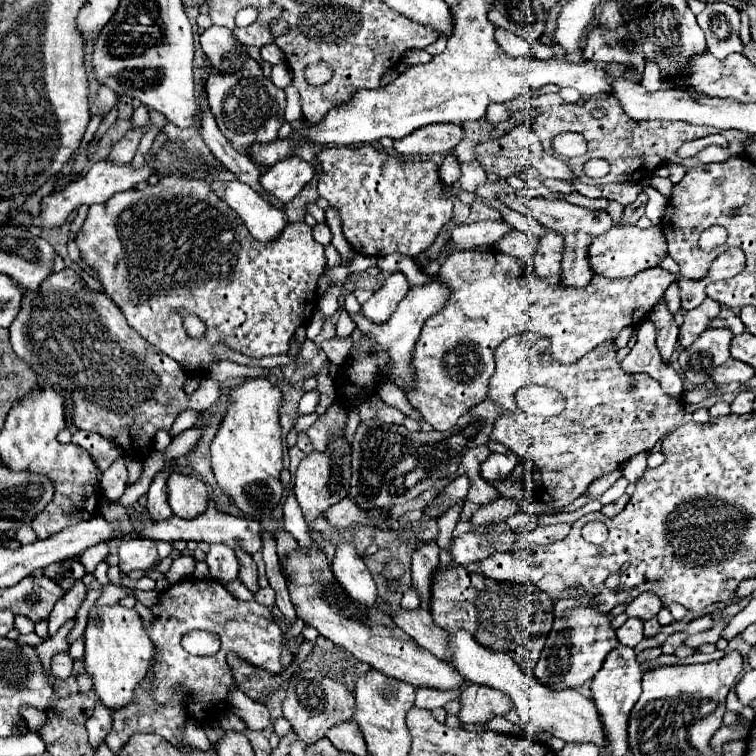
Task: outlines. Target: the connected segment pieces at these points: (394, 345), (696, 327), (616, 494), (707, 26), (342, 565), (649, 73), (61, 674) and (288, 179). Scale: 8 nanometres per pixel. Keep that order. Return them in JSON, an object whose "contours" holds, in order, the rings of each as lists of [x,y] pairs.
{"contours":[[[[431,281],[427,285],[421,285],[421,287],[415,287],[415,289],[409,289],[409,293],[401,299],[401,303],[397,305],[395,313],[391,315],[391,319],[387,323],[381,323],[381,325],[375,325],[367,319],[363,319],[361,313],[357,315],[349,315],[357,327],[369,335],[383,351],[385,355],[389,357],[389,375],[393,377],[395,385],[405,393],[409,395],[413,391],[413,385],[417,383],[415,379],[415,367],[411,363],[411,357],[413,357],[413,351],[415,351],[415,345],[417,345],[417,339],[419,339],[419,333],[421,333],[421,327],[425,323],[427,317],[435,315],[435,311],[443,309],[443,303],[447,301],[447,295],[449,295],[449,289],[439,283],[439,281]]],[[[709,297],[699,307],[689,309],[685,313],[683,325],[679,327],[679,345],[683,349],[689,349],[693,345],[693,341],[709,327],[711,319],[719,315],[719,311],[721,311],[721,305]]],[[[621,477],[613,487],[609,487],[609,489],[599,497],[601,505],[607,505],[607,503],[611,503],[611,501],[619,499],[619,497],[625,493],[625,487],[627,487],[627,485],[629,485],[629,481],[627,481],[625,477]]],[[[709,3],[697,15],[697,23],[705,33],[709,53],[717,59],[743,51],[743,43],[739,39],[739,11],[733,5]]],[[[351,541],[337,543],[337,551],[331,567],[337,581],[345,587],[351,599],[367,603],[369,607],[375,605],[375,597],[377,597],[375,581]]],[[[653,63],[653,65],[647,65],[641,85],[643,85],[647,91],[657,91],[657,89],[661,89],[661,87],[663,87],[663,81],[661,81],[659,75],[661,75],[661,73],[659,73],[659,67],[657,67],[655,63]]],[[[59,653],[53,657],[51,661],[51,673],[59,679],[67,679],[71,675],[73,669],[73,659],[69,657],[69,653]]],[[[293,155],[277,161],[261,175],[261,185],[281,203],[291,201],[315,175],[315,167],[301,157]]]]}

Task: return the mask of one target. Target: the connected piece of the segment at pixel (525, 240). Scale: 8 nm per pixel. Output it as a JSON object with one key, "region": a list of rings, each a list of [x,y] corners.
{"region":[[[511,229],[505,237],[501,237],[495,245],[499,251],[507,251],[509,255],[515,255],[517,259],[523,259],[527,267],[533,265],[535,257],[535,237],[527,235],[519,229]]]}

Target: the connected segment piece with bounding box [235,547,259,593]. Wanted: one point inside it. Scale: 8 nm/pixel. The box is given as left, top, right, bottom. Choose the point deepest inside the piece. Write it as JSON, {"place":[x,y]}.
{"place":[247,569]}

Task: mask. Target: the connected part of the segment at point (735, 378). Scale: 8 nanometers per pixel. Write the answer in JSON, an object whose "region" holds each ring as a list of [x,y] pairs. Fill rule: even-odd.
{"region":[[[729,359],[727,363],[723,363],[723,367],[719,367],[719,371],[715,371],[713,375],[713,381],[717,385],[723,385],[723,383],[747,383],[751,377],[755,375],[755,369],[743,361],[735,361],[735,359]]]}

